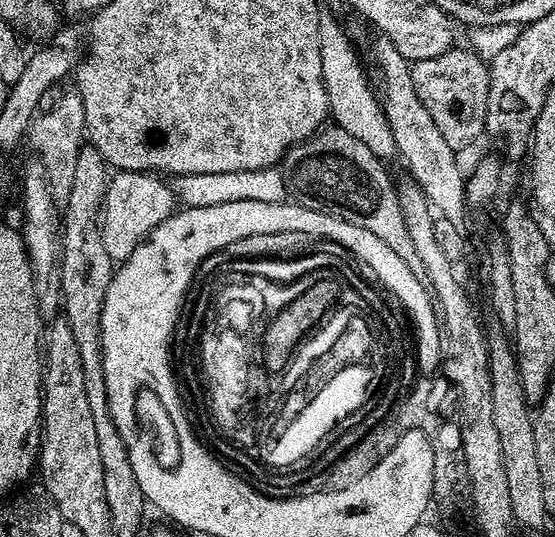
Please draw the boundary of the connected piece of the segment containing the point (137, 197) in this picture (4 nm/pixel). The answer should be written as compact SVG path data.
M116 171L108 180L106 197L104 198L104 209L102 212L102 241L106 241L106 253L110 253L113 261L123 261L134 253L134 249L143 239L150 234L166 217L170 217L174 210L174 196L163 178L152 173L143 171Z

